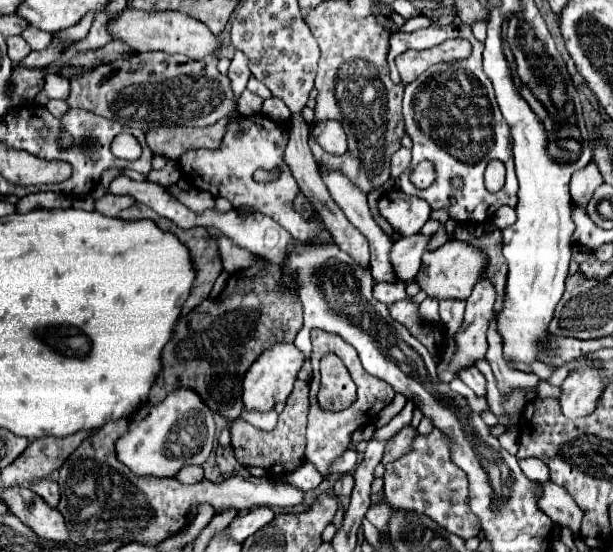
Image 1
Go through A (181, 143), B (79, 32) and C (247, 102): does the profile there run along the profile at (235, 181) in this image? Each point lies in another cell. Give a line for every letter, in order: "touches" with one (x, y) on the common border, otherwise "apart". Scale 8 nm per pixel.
A: touches (210, 148)
B: apart
C: touches (251, 115)

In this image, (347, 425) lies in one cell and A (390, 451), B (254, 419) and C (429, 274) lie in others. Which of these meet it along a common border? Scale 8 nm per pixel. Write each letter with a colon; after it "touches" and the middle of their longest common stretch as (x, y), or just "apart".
A: apart
B: apart
C: apart

